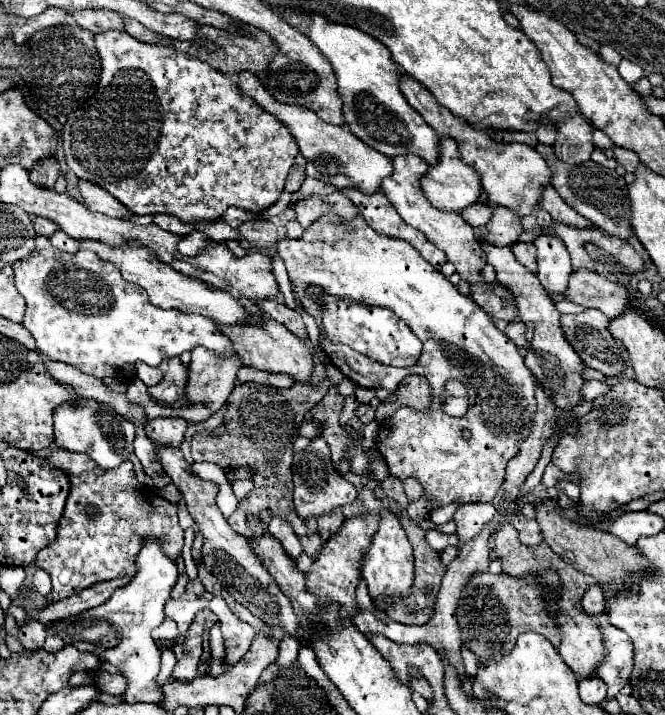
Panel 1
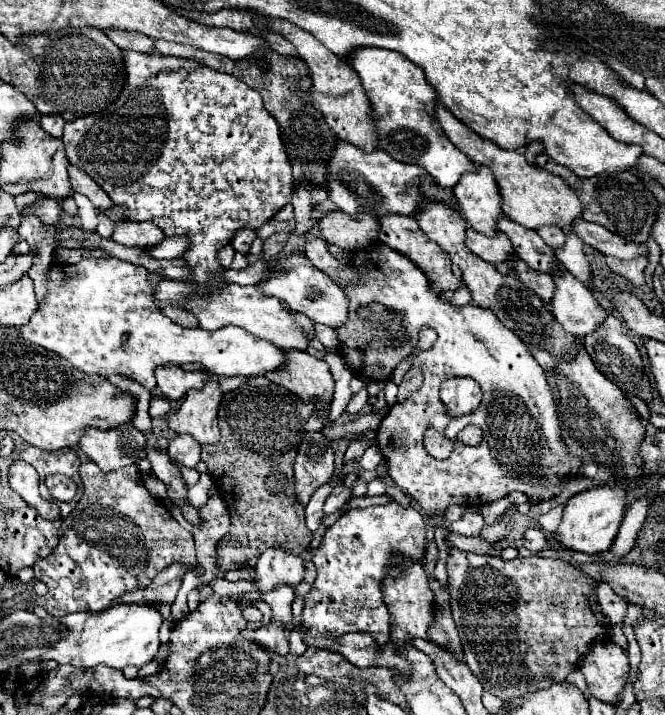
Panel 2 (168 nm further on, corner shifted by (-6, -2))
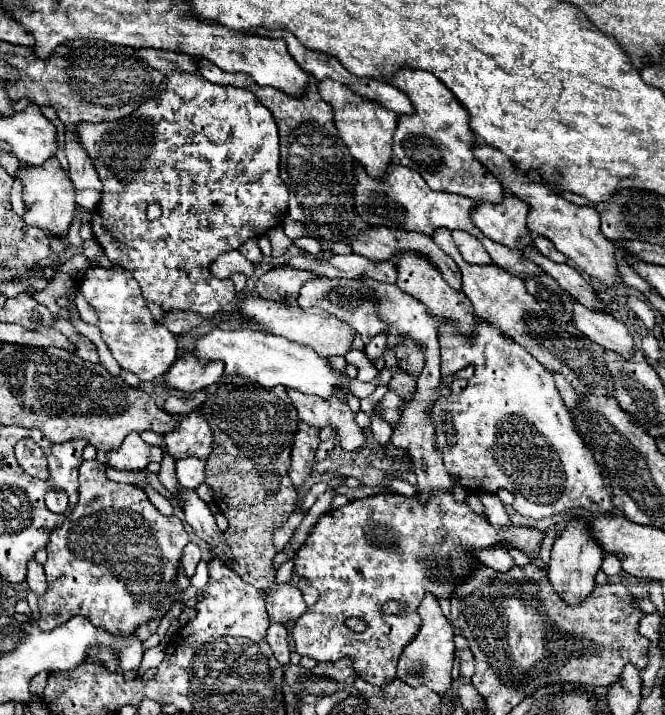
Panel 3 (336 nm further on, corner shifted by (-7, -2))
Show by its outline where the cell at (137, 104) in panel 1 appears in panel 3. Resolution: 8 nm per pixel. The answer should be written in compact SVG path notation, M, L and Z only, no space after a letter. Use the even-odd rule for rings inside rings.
M171 72L171 74L165 74L163 92L159 92L155 98L143 102L127 118L121 118L121 120L115 120L115 122L101 122L101 124L79 122L79 124L73 124L73 134L77 136L79 144L87 152L87 156L91 158L91 162L93 162L93 166L95 166L101 182L103 182L101 204L93 212L91 228L93 228L95 240L101 244L107 258L113 264L121 264L123 268L131 270L135 280L139 282L139 286L143 290L145 300L159 304L167 312L181 310L181 312L199 314L203 318L211 318L211 316L223 312L225 306L229 306L235 300L237 292L235 292L235 286L233 286L231 280L221 280L209 270L211 262L215 262L217 256L221 256L229 250L237 250L247 238L263 236L269 228L281 224L287 216L287 198L289 198L289 194L287 194L285 182L279 178L279 134L277 134L277 124L275 124L273 114L257 100L257 96L253 92L249 92L245 88L213 84L213 82L207 82L199 74ZM153 202L157 202L161 206L161 216L151 222L151 220L147 220L147 206L153 204Z

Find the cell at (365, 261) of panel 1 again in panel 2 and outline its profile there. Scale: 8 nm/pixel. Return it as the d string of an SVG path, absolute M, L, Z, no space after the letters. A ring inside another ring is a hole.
M382 242L372 244L370 250L352 254L352 264L362 272L366 282L362 286L344 288L350 300L350 312L348 312L348 322L342 328L338 328L336 334L340 340L340 354L344 356L348 366L362 378L388 380L396 364L406 356L411 356L412 364L420 366L424 372L424 384L416 392L412 392L406 401L394 404L378 428L378 446L388 462L388 476L394 480L394 484L406 490L406 494L414 498L424 512L430 514L442 512L450 504L488 504L504 498L514 490L526 494L532 504L540 504L544 500L552 500L554 496L558 496L566 486L566 478L580 474L582 460L578 456L570 456L566 444L562 442L562 430L554 406L554 396L546 382L544 370L534 360L528 346L514 332L502 326L502 322L498 322L498 318L490 310L470 306L470 304L456 308L450 306L448 302L442 302L440 296L430 288L424 272L416 268L406 256L396 254L392 248L388 248ZM372 302L380 302L388 310L394 310L396 314L402 315L402 325L406 330L407 340L401 341L400 346L393 347L391 335L383 325L370 319L362 320L357 316L362 306L368 306ZM426 324L430 324L438 332L438 340L430 350L416 355L414 348L418 342L418 332ZM452 376L470 376L480 384L484 392L480 404L482 406L463 418L448 416L446 406L438 398L440 382ZM428 424L432 424L438 432L454 440L454 452L446 460L436 460L426 452L422 438ZM468 424L474 424L482 430L482 442L478 446L466 446L456 440L456 434Z

